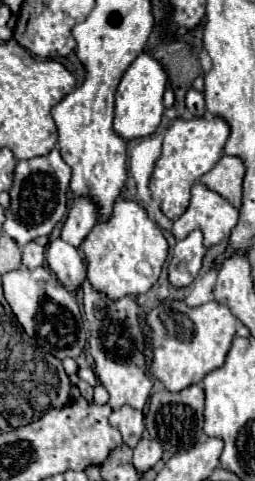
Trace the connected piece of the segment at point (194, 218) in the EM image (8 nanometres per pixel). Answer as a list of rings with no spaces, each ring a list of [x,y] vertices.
[[[197,181],[191,187],[191,201],[187,211],[173,223],[173,235],[185,239],[193,229],[201,229],[205,245],[217,245],[229,237],[237,225],[239,211],[223,199],[219,193],[211,191],[207,185]]]

